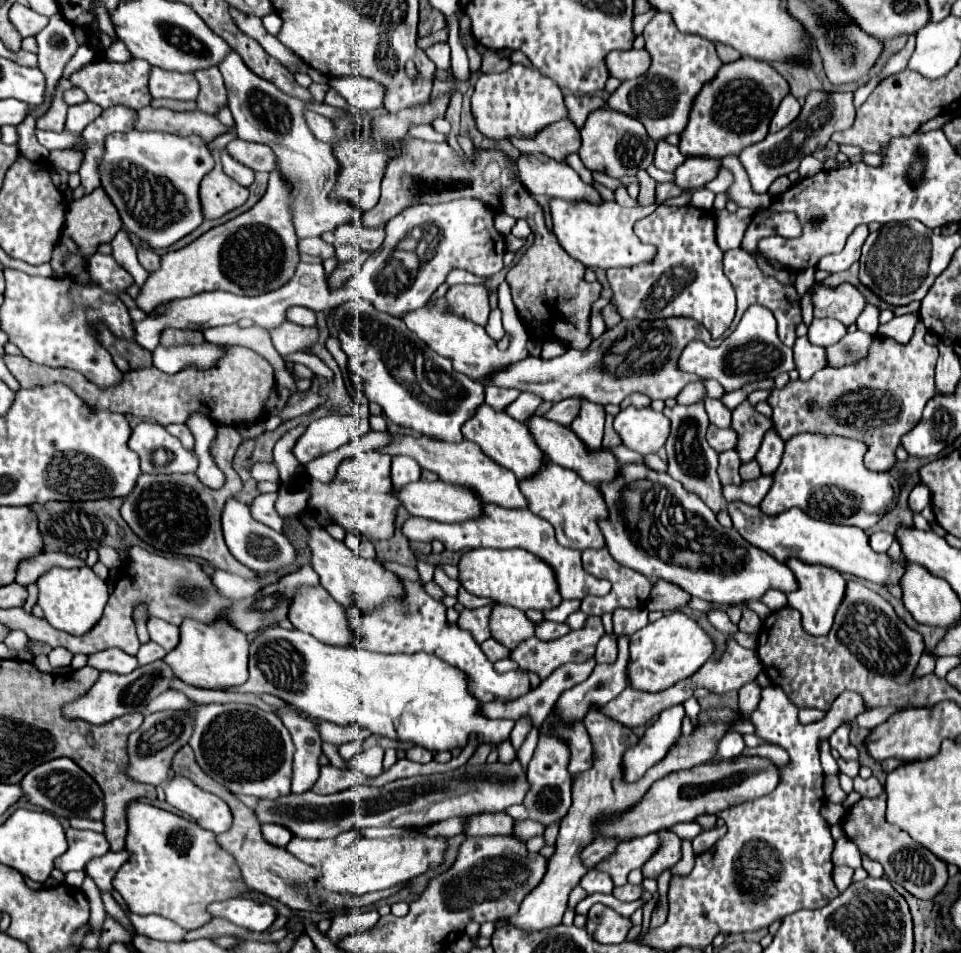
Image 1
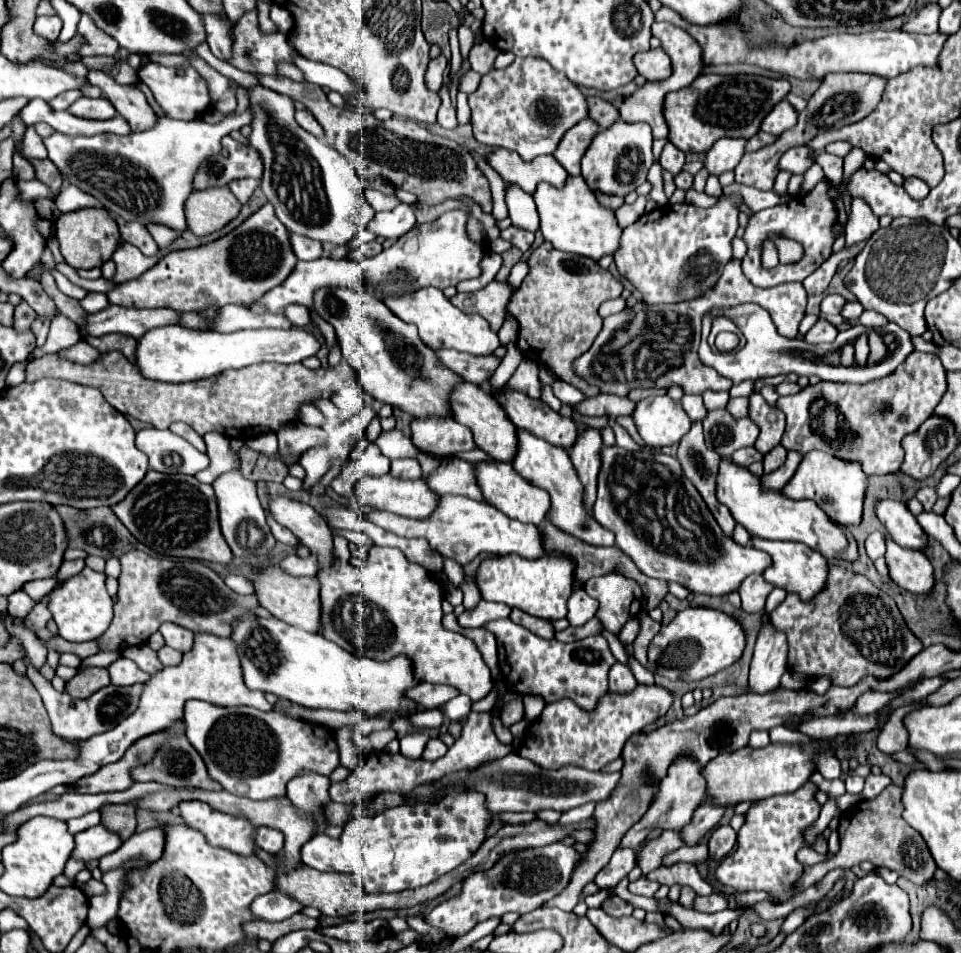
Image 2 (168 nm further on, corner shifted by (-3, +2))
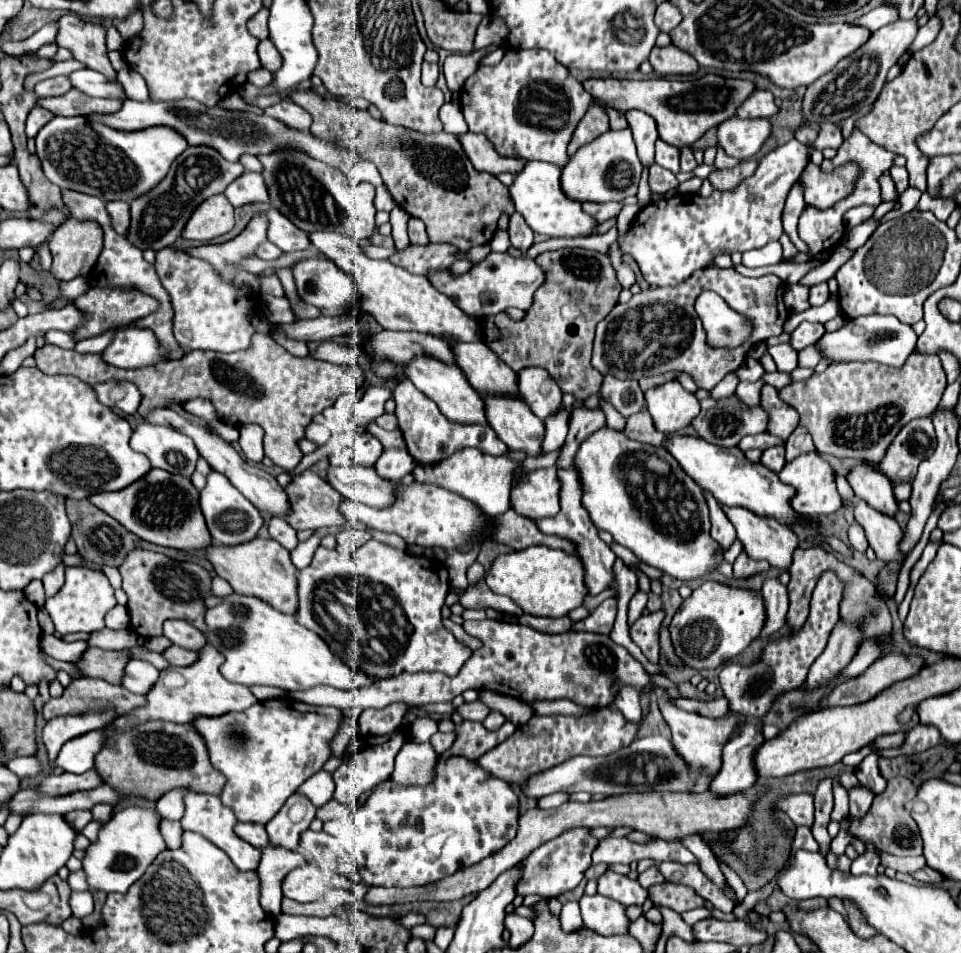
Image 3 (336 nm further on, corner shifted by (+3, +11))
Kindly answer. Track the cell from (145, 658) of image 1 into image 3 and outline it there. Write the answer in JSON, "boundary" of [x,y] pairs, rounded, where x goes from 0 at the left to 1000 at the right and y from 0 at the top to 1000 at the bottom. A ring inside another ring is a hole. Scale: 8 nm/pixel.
{"boundary":[[[178,677],[170,689],[180,698],[180,700],[193,700],[193,698],[201,698],[205,692],[207,692],[207,685],[205,683],[195,683],[190,679],[184,679],[184,677]]]}

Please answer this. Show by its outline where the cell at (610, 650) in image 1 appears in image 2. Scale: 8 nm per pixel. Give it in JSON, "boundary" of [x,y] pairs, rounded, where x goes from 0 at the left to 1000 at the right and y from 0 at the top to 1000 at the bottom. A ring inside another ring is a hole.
{"boundary":[[[640,695],[634,703],[634,724],[636,726],[655,726],[661,720],[663,720],[663,714],[657,707],[657,703],[650,697]]]}

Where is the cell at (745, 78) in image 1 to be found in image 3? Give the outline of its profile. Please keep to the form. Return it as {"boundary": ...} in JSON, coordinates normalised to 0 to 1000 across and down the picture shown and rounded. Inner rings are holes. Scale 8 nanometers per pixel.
{"boundary":[[[734,79],[725,85],[694,85],[694,83],[675,83],[675,85],[655,85],[655,83],[609,83],[607,91],[630,112],[638,112],[644,119],[657,114],[671,116],[684,129],[686,144],[700,152],[721,152],[732,140],[748,129],[765,123],[765,114],[786,95],[781,85],[771,83],[752,83],[748,79]]]}

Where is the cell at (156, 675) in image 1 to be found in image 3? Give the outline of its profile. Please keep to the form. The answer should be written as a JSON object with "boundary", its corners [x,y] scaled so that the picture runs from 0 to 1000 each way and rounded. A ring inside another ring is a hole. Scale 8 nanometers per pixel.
{"boundary":[[[118,746],[111,748],[93,748],[91,752],[57,752],[53,757],[49,757],[47,765],[45,765],[45,782],[49,786],[49,796],[53,807],[57,807],[57,794],[61,790],[61,786],[76,773],[84,773],[93,767],[99,767],[103,763],[107,763],[116,752],[120,752]]]}

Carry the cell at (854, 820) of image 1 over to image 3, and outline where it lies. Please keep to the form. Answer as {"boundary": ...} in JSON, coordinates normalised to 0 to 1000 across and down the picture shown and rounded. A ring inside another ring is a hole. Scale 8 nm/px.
{"boundary":[[[931,815],[923,820],[923,828],[917,834],[911,834],[908,845],[904,849],[904,853],[900,855],[898,861],[888,864],[886,859],[886,874],[896,880],[896,882],[906,882],[913,887],[915,893],[927,895],[927,897],[958,897],[960,895],[960,887],[958,887],[958,878],[956,878],[956,870],[950,861],[950,857],[946,855],[946,851],[942,849],[942,843],[952,836],[954,832],[954,824],[944,817],[944,815]]]}

